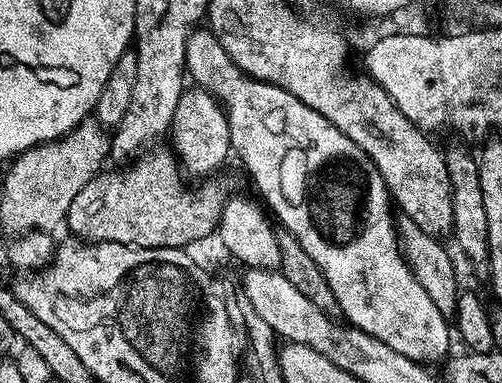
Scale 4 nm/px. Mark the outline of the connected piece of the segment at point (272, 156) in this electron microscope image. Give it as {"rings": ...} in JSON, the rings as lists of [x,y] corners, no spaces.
{"rings":[[[211,34],[205,36],[204,48],[191,49],[187,75],[191,79],[193,76],[196,79],[193,81],[199,87],[211,92],[224,105],[228,114],[232,152],[240,155],[245,170],[252,175],[260,191],[259,199],[267,205],[277,221],[280,219],[284,223],[281,224],[283,231],[294,234],[294,238],[302,242],[302,250],[306,250],[306,254],[318,262],[318,270],[326,274],[326,282],[330,282],[330,290],[334,290],[334,298],[342,316],[345,316],[343,319],[406,358],[417,362],[443,361],[449,355],[448,347],[452,340],[454,344],[454,336],[449,321],[434,306],[400,253],[394,223],[394,201],[388,195],[382,174],[378,174],[378,166],[374,166],[366,153],[350,142],[350,138],[346,138],[338,126],[294,98],[294,94],[276,84],[253,80],[239,70],[234,71],[232,59],[219,40]]]}

